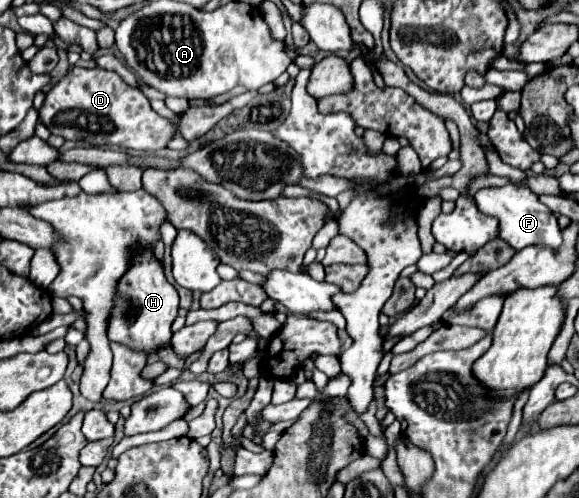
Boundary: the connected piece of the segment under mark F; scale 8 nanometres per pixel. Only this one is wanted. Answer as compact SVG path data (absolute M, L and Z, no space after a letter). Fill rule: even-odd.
M506 184L502 188L484 188L476 192L474 200L480 212L496 216L500 220L500 238L508 242L514 250L522 250L530 244L544 244L556 250L562 244L562 232L556 216L538 200L538 196L530 188L514 184Z

